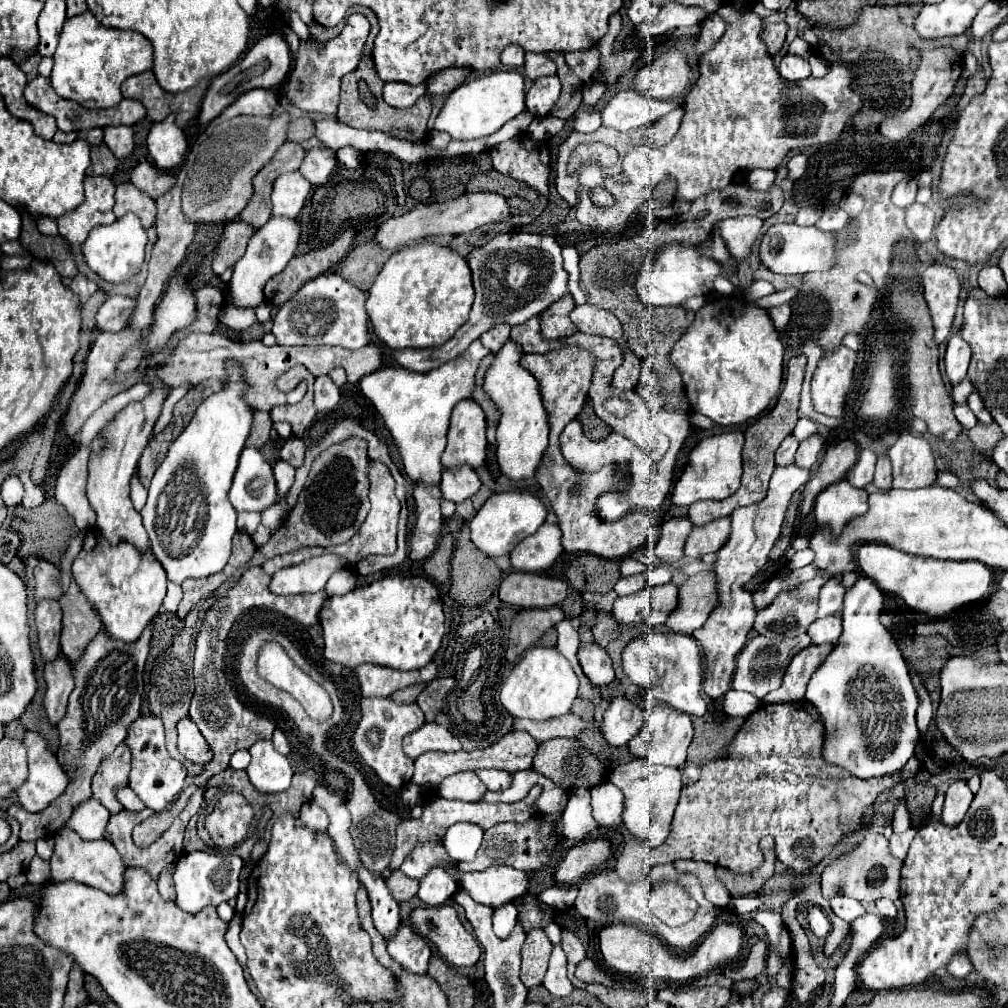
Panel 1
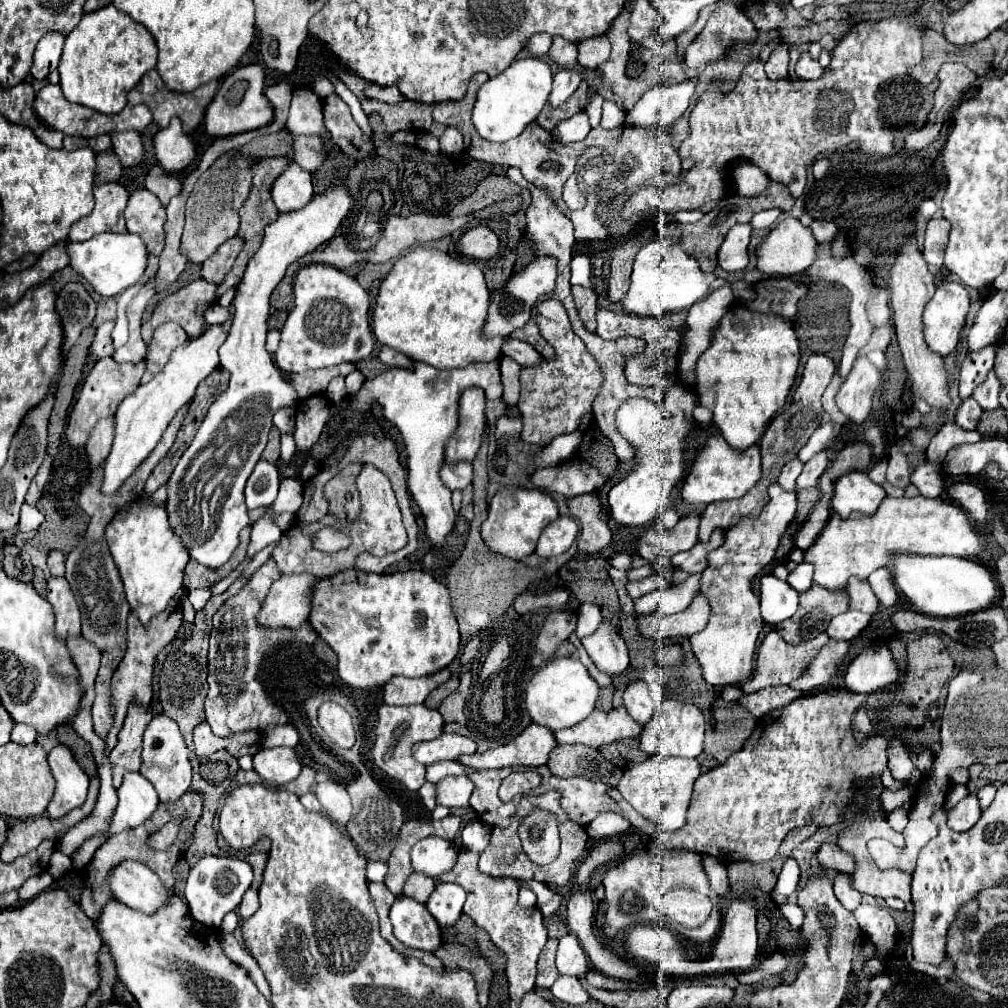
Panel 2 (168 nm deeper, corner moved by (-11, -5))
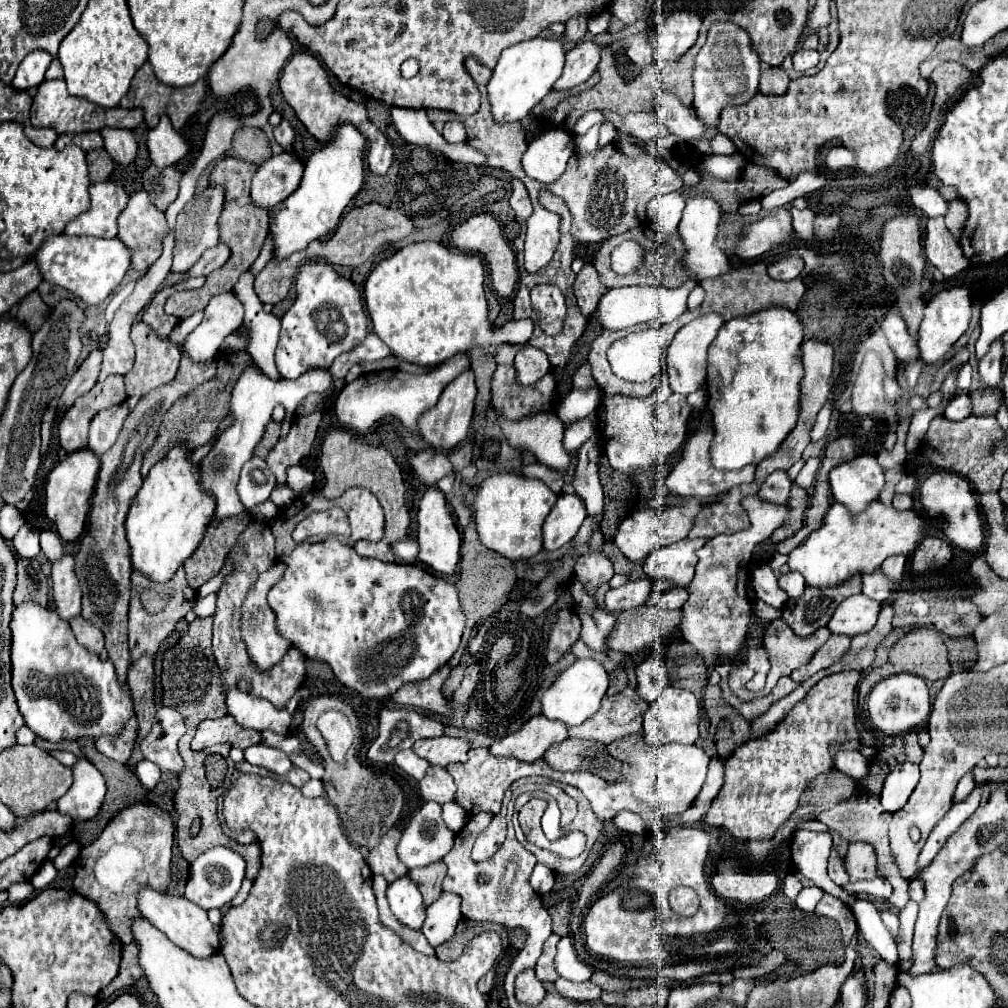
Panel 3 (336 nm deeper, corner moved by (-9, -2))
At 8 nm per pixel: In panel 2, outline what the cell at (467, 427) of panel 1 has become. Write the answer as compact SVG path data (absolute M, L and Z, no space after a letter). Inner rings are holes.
M469 388L461 396L461 412L459 412L459 428L455 430L449 446L445 448L447 462L473 462L487 424L485 414L485 394L481 388Z

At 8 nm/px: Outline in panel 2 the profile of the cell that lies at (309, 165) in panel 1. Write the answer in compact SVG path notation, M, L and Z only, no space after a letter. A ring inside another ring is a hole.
M295 136L293 148L293 160L307 172L317 172L327 160L327 152L319 136Z

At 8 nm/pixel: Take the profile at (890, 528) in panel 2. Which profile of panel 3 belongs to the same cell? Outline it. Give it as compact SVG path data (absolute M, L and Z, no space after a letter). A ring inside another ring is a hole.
M875 501L867 509L853 513L847 511L847 507L843 507L841 503L833 503L823 519L823 525L817 531L813 531L799 547L795 547L795 551L789 553L787 565L791 571L801 573L805 577L805 583L811 587L835 587L855 573L873 573L893 553L911 555L925 535L925 521L915 511L895 511L891 505Z

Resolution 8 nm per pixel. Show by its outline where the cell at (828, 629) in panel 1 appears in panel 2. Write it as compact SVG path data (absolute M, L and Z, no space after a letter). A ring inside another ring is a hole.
M847 610L847 612L835 616L835 618L829 622L827 634L829 634L829 638L833 638L833 640L853 640L853 638L859 636L859 634L863 632L863 628L869 624L869 618L871 618L869 614Z

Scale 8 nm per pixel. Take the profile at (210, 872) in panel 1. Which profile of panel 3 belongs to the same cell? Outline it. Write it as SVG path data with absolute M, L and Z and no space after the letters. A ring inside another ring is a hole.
M213 847L207 849L203 855L199 855L191 865L189 865L189 879L185 887L185 899L203 907L205 911L217 907L225 907L231 903L235 893L241 887L241 881L245 879L245 861L241 855L227 847Z

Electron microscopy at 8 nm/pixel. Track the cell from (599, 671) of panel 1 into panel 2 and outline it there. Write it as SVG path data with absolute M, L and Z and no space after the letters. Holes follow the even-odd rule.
M603 620L599 630L583 638L581 644L585 646L593 664L609 676L617 676L629 666L627 646L609 620Z

